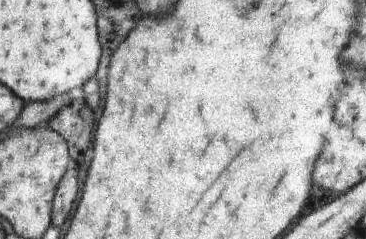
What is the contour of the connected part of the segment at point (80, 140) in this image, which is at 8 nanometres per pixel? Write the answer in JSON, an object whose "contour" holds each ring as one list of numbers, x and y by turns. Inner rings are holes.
{"contour":[[84,88,75,89,72,94,72,104,62,110,48,126,65,136,73,159,82,164,86,160,90,144,94,142,92,134,96,128,96,116,95,110,87,102]]}

